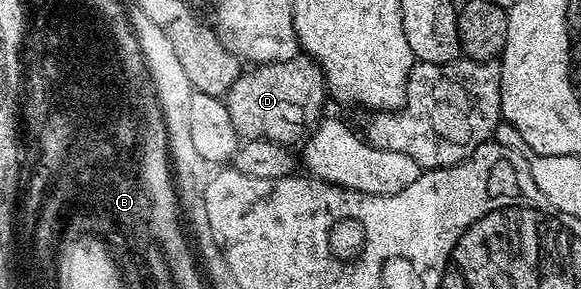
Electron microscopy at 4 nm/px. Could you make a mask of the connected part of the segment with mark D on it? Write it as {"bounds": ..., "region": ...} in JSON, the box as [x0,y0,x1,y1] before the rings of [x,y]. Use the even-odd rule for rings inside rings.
{"bounds":[223,56,327,143],"region":[[[298,56],[288,62],[261,64],[242,73],[223,101],[242,139],[300,143],[317,126],[323,114],[321,109],[327,103],[325,71],[308,56]]]}

